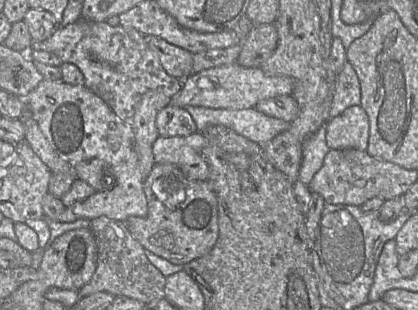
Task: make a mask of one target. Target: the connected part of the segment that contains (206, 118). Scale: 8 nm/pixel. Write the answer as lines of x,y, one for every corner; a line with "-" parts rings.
187,106
185,110
196,123
197,132
203,132
211,125
222,125
261,146
287,130
291,123
266,116
255,108
231,110

